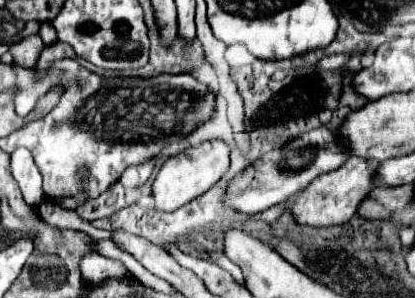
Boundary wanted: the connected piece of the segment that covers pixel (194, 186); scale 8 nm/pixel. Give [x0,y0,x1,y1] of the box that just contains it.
[152,140,230,212]

